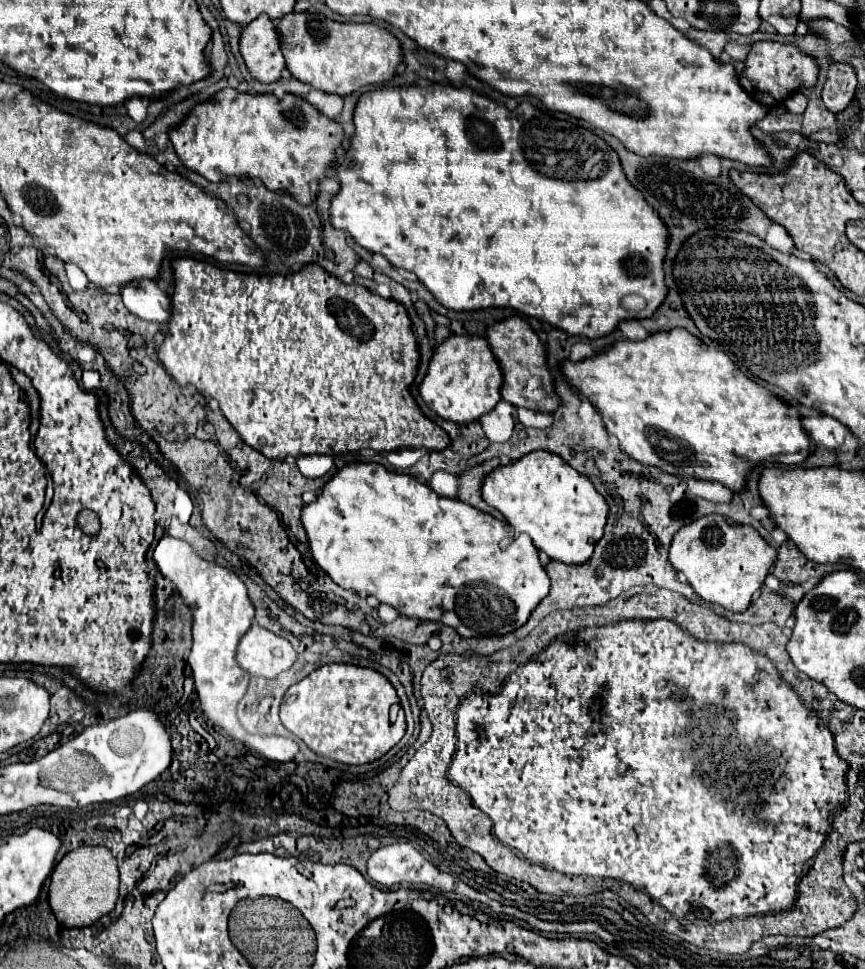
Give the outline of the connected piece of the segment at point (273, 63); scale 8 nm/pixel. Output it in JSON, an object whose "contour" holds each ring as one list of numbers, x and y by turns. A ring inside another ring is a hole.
{"contour":[[259,15,241,31,239,51,245,59,247,71,261,83,273,83,281,77,285,67,283,53,279,49,279,37,273,21,267,15]]}

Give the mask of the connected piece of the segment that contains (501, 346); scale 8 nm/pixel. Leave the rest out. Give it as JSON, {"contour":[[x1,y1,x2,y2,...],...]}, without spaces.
{"contour":[[513,315,513,317,507,317,491,327,487,327,485,331,485,337,489,341,489,347,493,351,493,355,497,357,499,361,499,367,503,371,503,387,501,387,501,397,515,405,515,407,527,407,531,411,539,411,539,413,553,413,557,407,559,407,559,397,557,399,529,399,527,397,527,383,531,377,537,377,541,381,541,393,545,395,553,395,553,379,547,371,547,365,545,365,545,351,543,351,543,343,539,341,539,337,535,335,535,331,529,327,529,323,525,323,521,317]]}

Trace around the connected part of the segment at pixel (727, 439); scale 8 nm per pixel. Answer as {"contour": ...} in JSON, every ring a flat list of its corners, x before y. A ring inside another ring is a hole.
{"contour":[[685,329,657,331,643,341,619,341,609,345,603,353,577,363,565,359,561,365,567,383,595,405,607,433,619,439,621,451,665,473,717,481,731,491,741,491,751,465,803,463,811,451,811,441,799,423,801,415,795,407,759,387,745,377,723,351,709,349]]}

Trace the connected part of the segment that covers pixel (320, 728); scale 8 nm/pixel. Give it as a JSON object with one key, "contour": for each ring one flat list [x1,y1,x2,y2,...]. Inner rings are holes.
{"contour":[[333,663,319,667,307,679,301,679,289,687,281,703,281,723,317,755,345,765,365,765,383,757,405,735,405,715,399,715,395,721,389,717,393,703,399,703,399,697,393,685,381,673,365,667]]}

